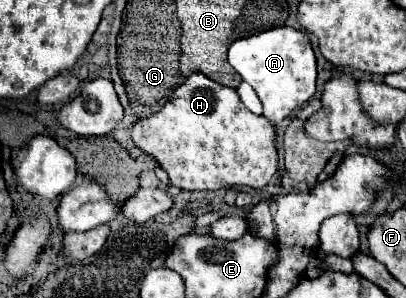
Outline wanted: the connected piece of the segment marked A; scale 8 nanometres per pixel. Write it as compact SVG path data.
M277 26L241 40L229 46L229 64L239 76L249 82L263 102L263 116L273 124L281 124L293 110L301 108L313 94L317 82L315 52L307 32L289 26Z

